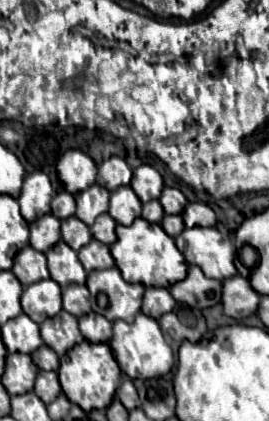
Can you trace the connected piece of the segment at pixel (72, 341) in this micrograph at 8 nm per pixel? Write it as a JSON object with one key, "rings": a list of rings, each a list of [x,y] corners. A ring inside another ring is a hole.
{"rings":[[[59,311],[55,317],[49,317],[41,323],[41,339],[61,357],[79,341],[83,341],[83,335],[79,331],[77,319],[67,311]]]}

